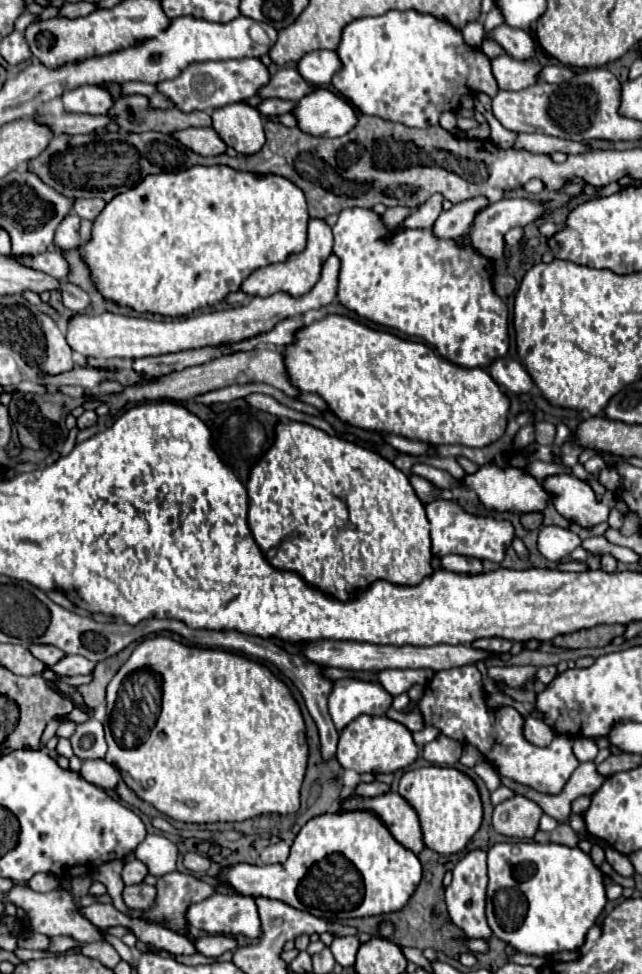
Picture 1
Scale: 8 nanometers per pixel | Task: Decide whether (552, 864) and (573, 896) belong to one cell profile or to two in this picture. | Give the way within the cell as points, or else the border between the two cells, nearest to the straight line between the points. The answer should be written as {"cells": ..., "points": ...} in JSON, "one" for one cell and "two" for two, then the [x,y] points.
{"cells":"one","points":[[568,884]]}

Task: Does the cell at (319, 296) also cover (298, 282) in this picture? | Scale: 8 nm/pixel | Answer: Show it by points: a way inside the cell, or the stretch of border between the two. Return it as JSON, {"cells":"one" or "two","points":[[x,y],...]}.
{"cells":"two","points":[[247,299],[252,297],[269,297],[279,292],[287,293],[292,297],[301,297],[309,293],[320,280],[324,263],[333,254]]}

